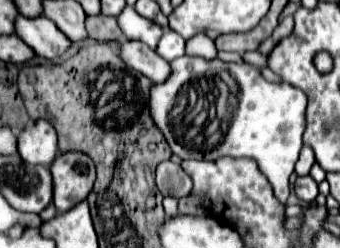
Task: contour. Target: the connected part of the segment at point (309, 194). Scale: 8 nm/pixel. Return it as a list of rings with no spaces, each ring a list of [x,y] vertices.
[[[306,175],[306,177],[298,177],[296,179],[294,191],[296,191],[298,199],[302,199],[306,203],[312,203],[316,199],[316,195],[318,195],[318,185],[310,175]]]

